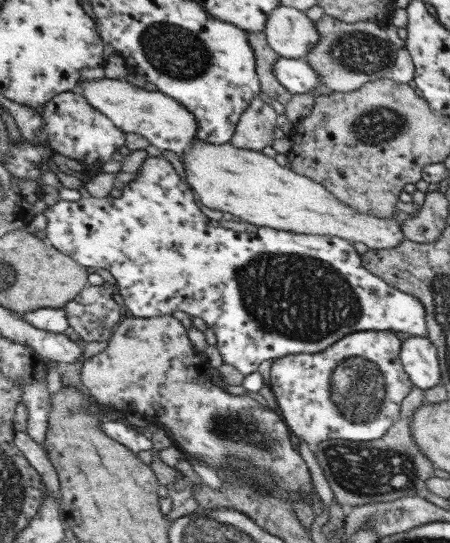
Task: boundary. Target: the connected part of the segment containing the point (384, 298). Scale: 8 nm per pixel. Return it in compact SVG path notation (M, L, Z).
M148 156L139 170L141 174L126 184L119 198L90 196L89 198L81 197L77 201L59 200L43 212L47 219L46 241L60 253L71 257L71 260L75 260L85 268L92 267L109 271L117 280L120 294L125 299L123 301L125 307L135 318L160 317L183 311L189 317L202 319L213 331L213 341L217 343L222 359L233 365L244 376L257 372L259 365L267 359L277 359L296 353L317 353L327 349L342 337L358 331L392 331L402 336L428 337L426 312L422 302L413 295L392 287L382 278L365 269L352 242L335 236L319 236L314 233L305 235L271 228L257 228L256 233L238 233L233 229L223 228L219 226L218 221L209 219L207 211L197 204L194 191L179 178L175 168L164 157Z

